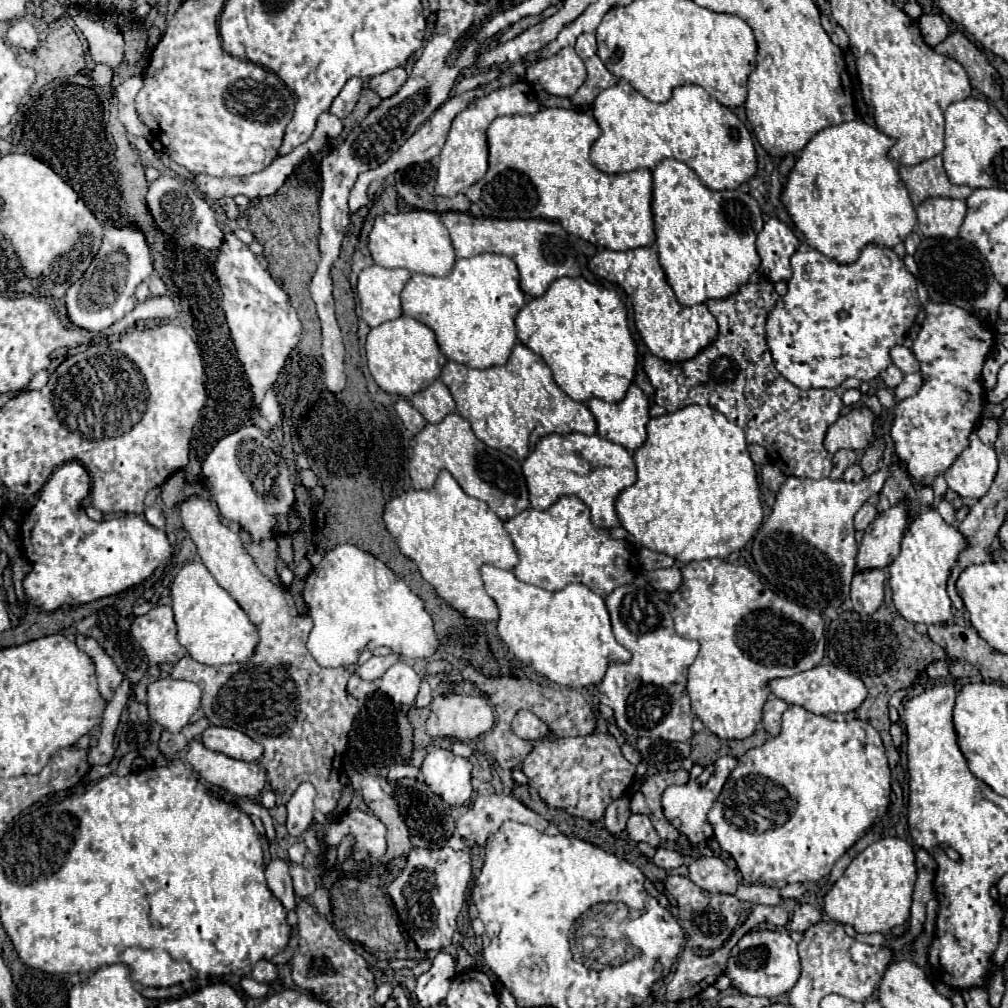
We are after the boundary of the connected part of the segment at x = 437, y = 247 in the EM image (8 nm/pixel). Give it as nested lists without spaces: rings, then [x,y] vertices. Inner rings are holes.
[[[410,210],[378,216],[368,236],[368,250],[378,266],[406,268],[412,274],[428,276],[446,276],[456,260],[448,230],[440,222],[440,214],[428,210]]]

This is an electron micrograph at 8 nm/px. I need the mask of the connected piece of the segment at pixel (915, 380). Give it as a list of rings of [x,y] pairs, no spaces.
[[[918,372],[916,374],[906,374],[904,380],[894,388],[894,396],[896,396],[896,400],[904,400],[908,396],[914,396],[918,392],[918,388],[920,388]]]

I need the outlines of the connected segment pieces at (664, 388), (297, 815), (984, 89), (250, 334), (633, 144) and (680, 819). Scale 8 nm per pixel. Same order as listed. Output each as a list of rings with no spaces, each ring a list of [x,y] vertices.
[[[746,282],[738,288],[732,296],[724,300],[706,300],[708,310],[718,320],[718,336],[712,344],[708,344],[696,358],[686,362],[668,362],[658,356],[646,354],[644,356],[644,372],[648,374],[652,386],[654,386],[654,402],[668,412],[676,412],[688,404],[700,404],[700,406],[712,406],[718,412],[722,412],[732,424],[740,426],[746,434],[748,444],[760,444],[768,452],[770,464],[774,464],[784,476],[798,476],[798,478],[826,478],[832,470],[832,454],[826,452],[822,440],[826,434],[826,428],[838,420],[842,410],[842,394],[848,388],[858,388],[860,382],[856,378],[848,378],[840,390],[838,388],[810,388],[800,390],[794,384],[790,384],[776,368],[774,360],[770,356],[770,350],[766,346],[766,316],[774,308],[774,304],[780,300],[780,296],[774,290],[772,282]]]
[[[304,782],[298,786],[298,790],[292,794],[290,802],[286,804],[288,808],[288,818],[286,818],[286,830],[290,836],[300,836],[308,826],[312,824],[312,812],[314,812],[314,786],[310,782]]]
[[[962,32],[950,34],[934,50],[938,54],[946,54],[958,60],[966,68],[972,88],[976,88],[980,94],[984,94],[990,100],[998,100],[1002,96],[1002,80],[998,72],[982,54],[982,50],[978,50]]]
[[[226,232],[214,272],[222,288],[222,310],[236,346],[238,360],[242,362],[244,374],[250,382],[254,402],[260,406],[264,394],[274,388],[286,358],[298,344],[302,324],[288,300],[288,294],[272,280],[260,258],[252,254],[246,244],[234,236],[234,232]]]
[[[620,80],[596,96],[592,112],[602,134],[592,144],[590,160],[606,174],[632,172],[638,168],[654,170],[664,158],[676,158],[688,164],[702,184],[712,190],[738,188],[756,174],[756,152],[746,124],[740,122],[730,108],[716,102],[702,86],[678,86],[672,90],[668,102],[654,104],[628,82]]]
[[[722,756],[714,764],[706,766],[704,772],[696,780],[690,780],[688,784],[682,784],[682,786],[668,786],[662,792],[662,810],[664,810],[666,820],[672,826],[676,826],[678,832],[684,834],[692,844],[706,842],[714,834],[714,828],[708,822],[708,816],[706,814],[714,806],[714,802],[716,802],[716,798],[718,798],[718,794],[720,794],[724,782],[726,782],[726,778],[734,770],[734,764],[736,764],[736,758]]]

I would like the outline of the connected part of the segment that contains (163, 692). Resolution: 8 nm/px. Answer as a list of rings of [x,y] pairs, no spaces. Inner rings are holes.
[[[158,678],[148,686],[150,718],[168,732],[180,732],[200,708],[202,690],[194,682]]]

